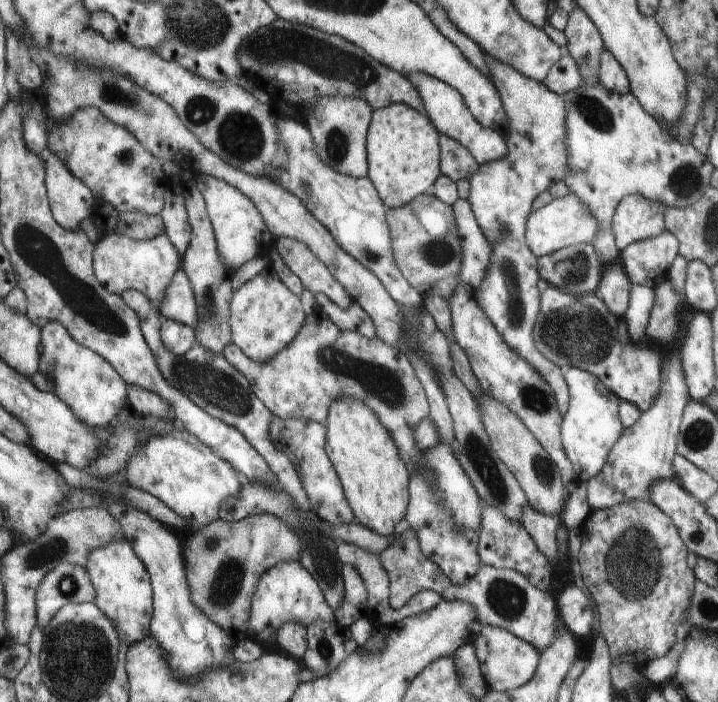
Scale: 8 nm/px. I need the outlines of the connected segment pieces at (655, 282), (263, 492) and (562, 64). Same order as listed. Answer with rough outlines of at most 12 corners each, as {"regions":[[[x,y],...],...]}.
{"regions":[[[671,232],[619,254],[633,284],[657,290],[679,256]],[[243,478],[219,518],[273,514],[301,538],[299,562],[327,604],[345,594],[339,542],[277,482]],[[563,56],[541,80],[551,92],[565,96],[581,86],[575,60]]]}

